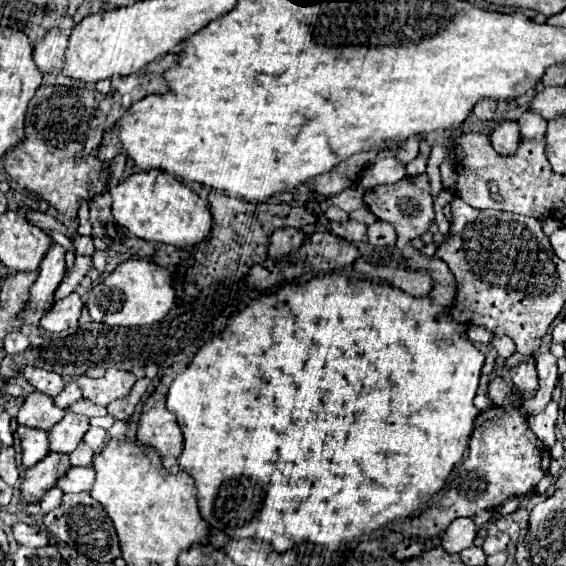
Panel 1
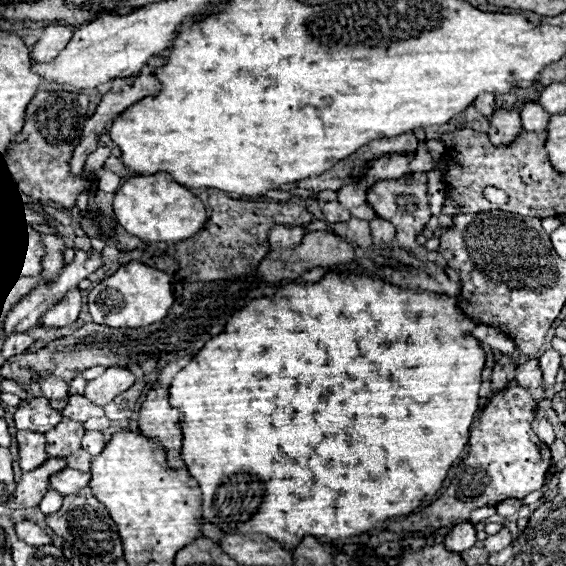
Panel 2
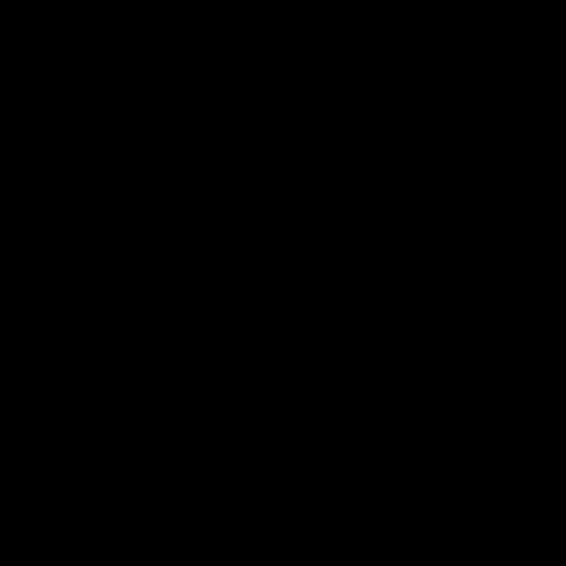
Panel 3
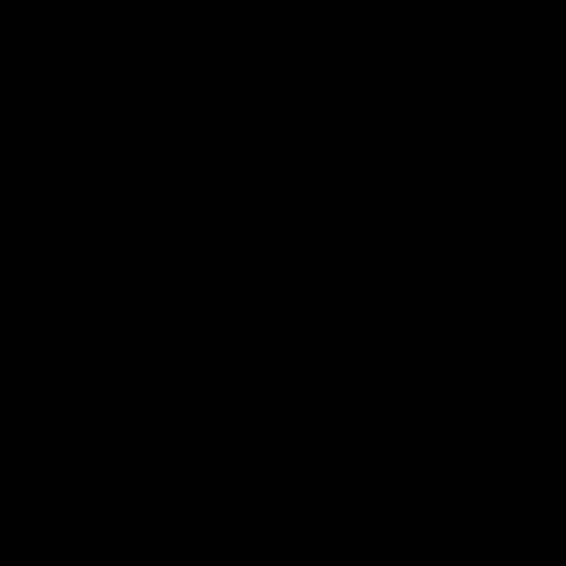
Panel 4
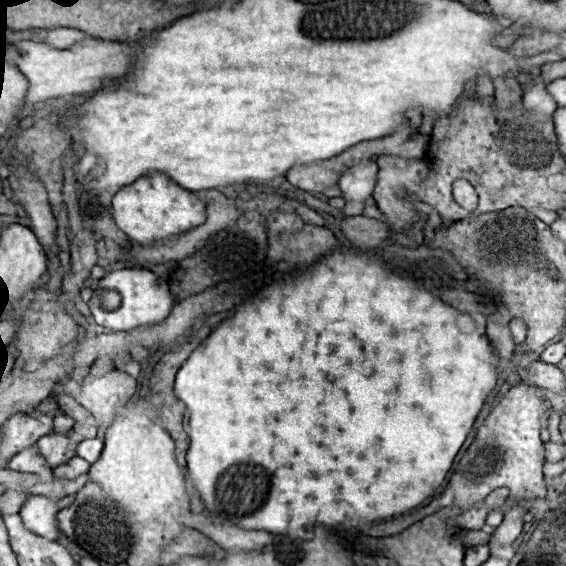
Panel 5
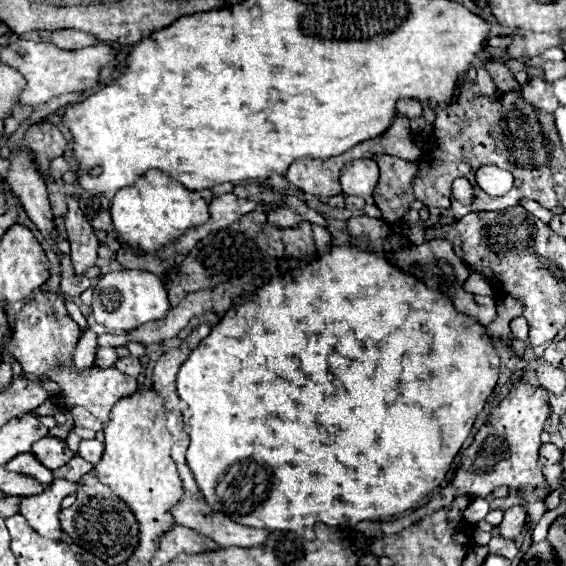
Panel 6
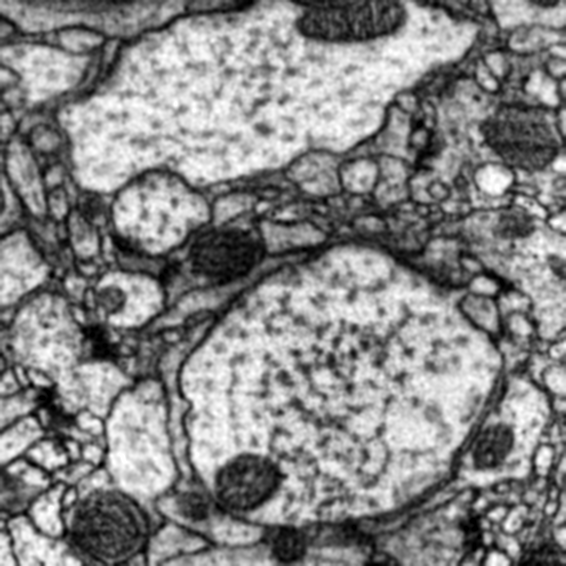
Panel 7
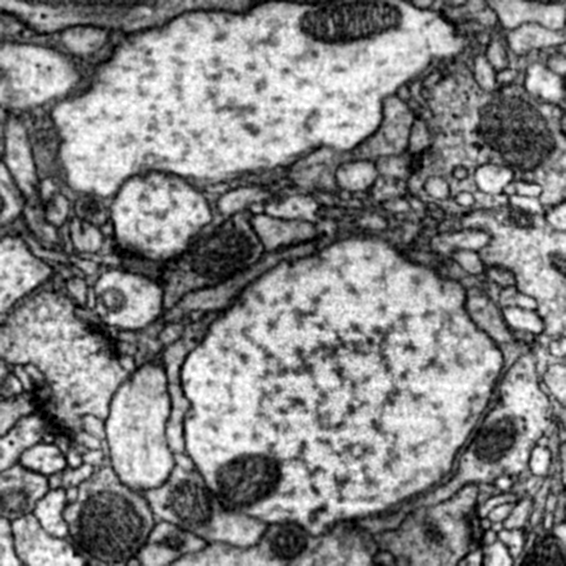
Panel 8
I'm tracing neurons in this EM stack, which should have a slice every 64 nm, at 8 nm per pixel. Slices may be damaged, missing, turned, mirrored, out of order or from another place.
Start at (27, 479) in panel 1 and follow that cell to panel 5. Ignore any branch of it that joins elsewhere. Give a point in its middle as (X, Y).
(10, 503)

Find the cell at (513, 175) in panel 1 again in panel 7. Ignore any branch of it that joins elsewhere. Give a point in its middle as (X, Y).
(472, 128)

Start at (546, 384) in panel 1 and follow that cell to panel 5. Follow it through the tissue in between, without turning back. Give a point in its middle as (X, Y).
(553, 354)

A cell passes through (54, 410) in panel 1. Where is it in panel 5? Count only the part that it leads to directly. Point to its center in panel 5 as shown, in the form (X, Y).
(20, 432)

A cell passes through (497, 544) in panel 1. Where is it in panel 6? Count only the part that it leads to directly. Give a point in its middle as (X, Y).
(511, 528)

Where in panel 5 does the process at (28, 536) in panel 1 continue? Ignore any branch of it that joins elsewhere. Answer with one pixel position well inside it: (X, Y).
(39, 514)

